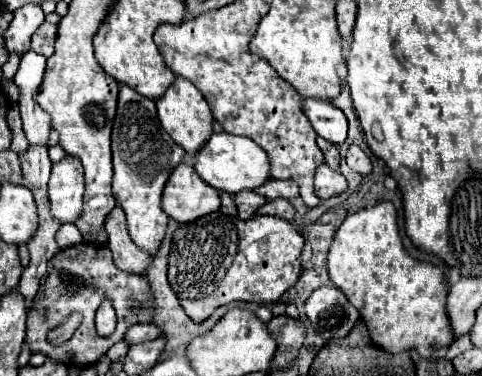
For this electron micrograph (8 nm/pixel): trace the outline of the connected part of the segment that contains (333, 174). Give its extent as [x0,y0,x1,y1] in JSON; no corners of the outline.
[315,164,347,200]

